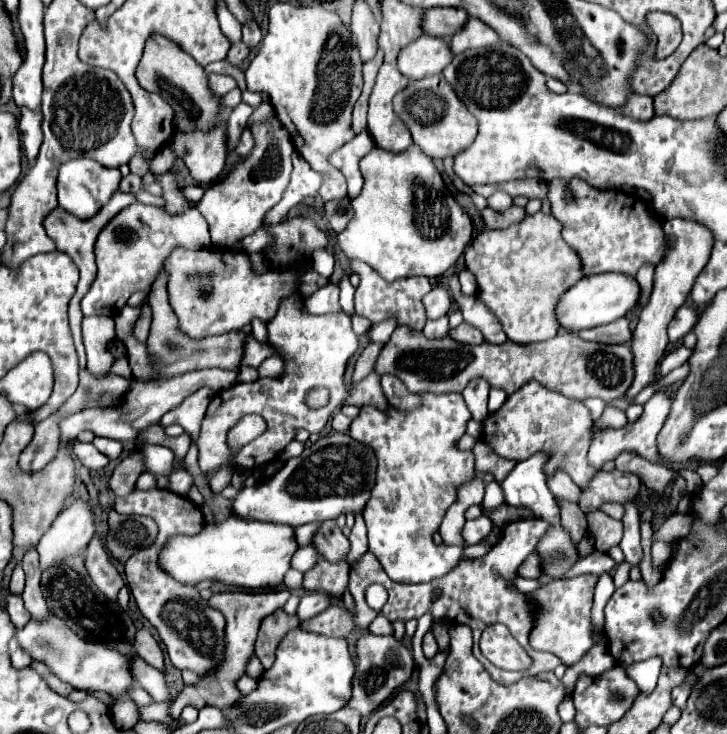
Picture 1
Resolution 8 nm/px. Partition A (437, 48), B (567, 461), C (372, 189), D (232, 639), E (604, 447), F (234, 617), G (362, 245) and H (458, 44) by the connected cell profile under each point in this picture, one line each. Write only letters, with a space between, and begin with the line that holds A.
A
B
C G
D F
E
H

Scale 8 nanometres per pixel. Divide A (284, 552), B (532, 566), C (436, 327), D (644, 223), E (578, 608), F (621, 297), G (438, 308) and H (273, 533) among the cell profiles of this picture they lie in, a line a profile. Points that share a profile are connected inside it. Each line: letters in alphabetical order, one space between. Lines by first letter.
A H
B
C
D
E
F
G

